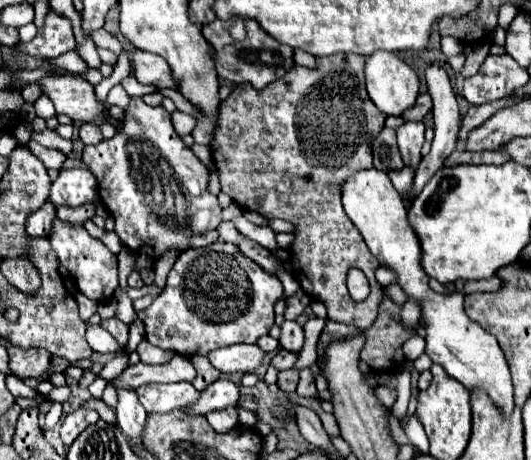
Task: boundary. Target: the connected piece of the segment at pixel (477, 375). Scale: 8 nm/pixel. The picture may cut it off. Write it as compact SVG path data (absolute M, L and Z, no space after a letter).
M375 169L361 171L343 185L343 207L353 225L363 235L369 251L375 255L379 265L389 267L395 273L395 283L405 291L407 299L413 299L421 309L421 319L425 321L425 353L433 363L441 365L447 375L463 383L469 391L481 389L489 395L491 403L509 417L515 409L513 403L513 383L505 355L497 339L487 333L477 321L469 319L463 311L463 293L441 295L435 293L427 283L427 273L421 269L421 243L407 221L407 207L403 197L393 189L391 179Z

